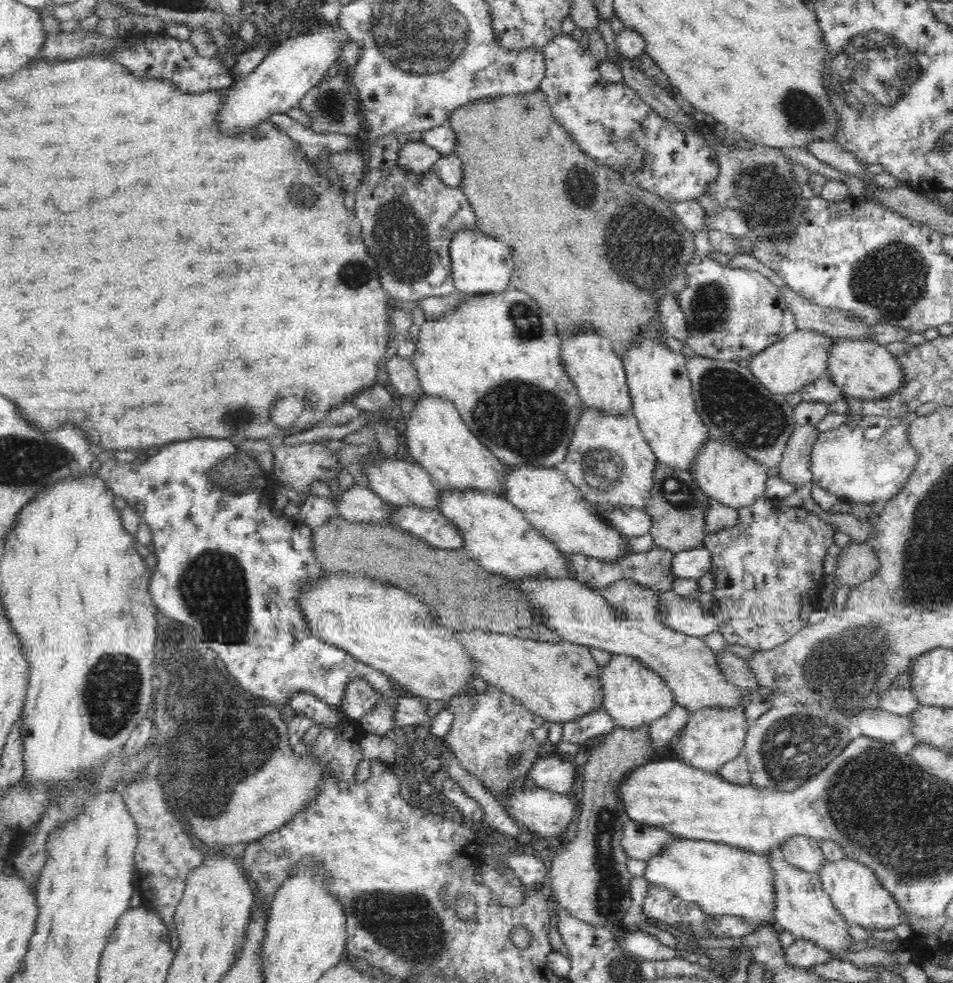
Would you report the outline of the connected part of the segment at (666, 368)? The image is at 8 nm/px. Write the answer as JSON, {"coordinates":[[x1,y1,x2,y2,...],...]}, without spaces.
{"coordinates":[[641,339,628,350,628,354,620,358,626,367,628,387,634,403,633,414,658,462,691,473,696,458,712,436,696,409,692,381,687,371,688,357,656,340]]}

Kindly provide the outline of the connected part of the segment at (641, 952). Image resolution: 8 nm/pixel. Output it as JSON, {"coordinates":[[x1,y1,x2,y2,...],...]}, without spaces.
{"coordinates":[[644,930,626,932,622,943,625,949,644,960,665,961,680,958,694,964,698,962,699,958,699,954,694,951,684,952,678,946,669,947,662,944,654,935,644,932]]}

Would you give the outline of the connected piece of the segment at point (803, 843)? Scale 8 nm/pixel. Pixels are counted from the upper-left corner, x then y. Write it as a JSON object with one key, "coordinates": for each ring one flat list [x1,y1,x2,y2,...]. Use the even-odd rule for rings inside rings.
{"coordinates":[[794,836,786,840,780,848,788,864,801,871,812,872,814,875,822,872,824,864,828,861,820,842,805,836]]}

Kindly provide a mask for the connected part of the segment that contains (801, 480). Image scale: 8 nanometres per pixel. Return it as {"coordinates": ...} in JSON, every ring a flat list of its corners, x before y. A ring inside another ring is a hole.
{"coordinates":[[806,423,797,425,791,434,779,464,782,479,794,483,798,488,813,480,812,450,819,430,816,425]]}

